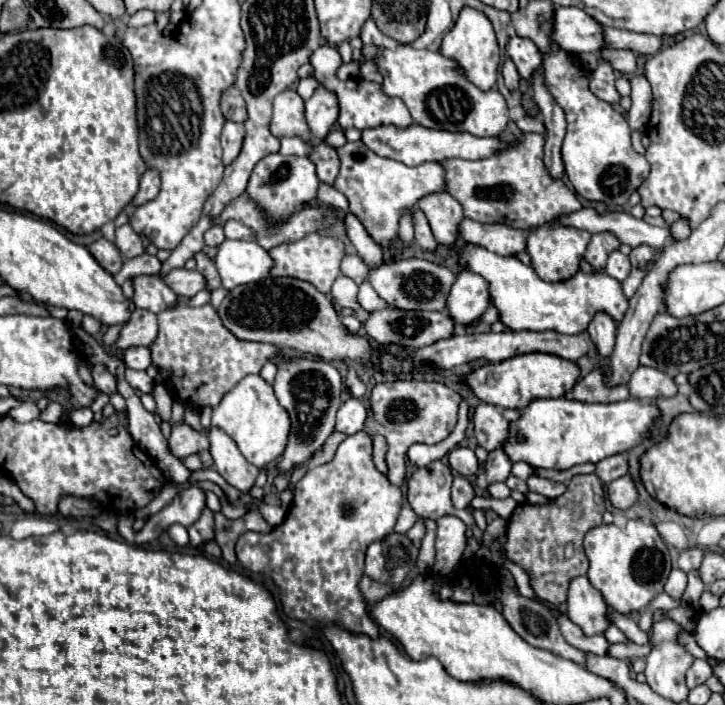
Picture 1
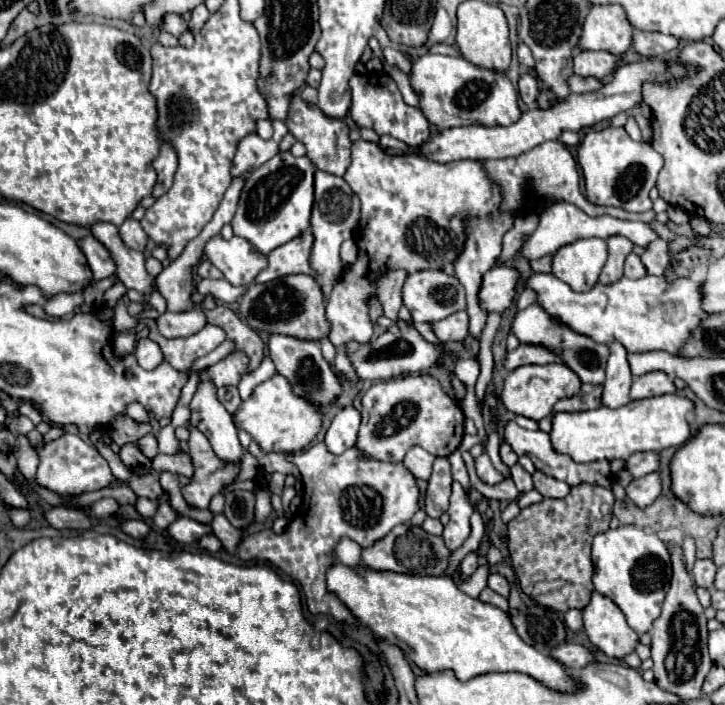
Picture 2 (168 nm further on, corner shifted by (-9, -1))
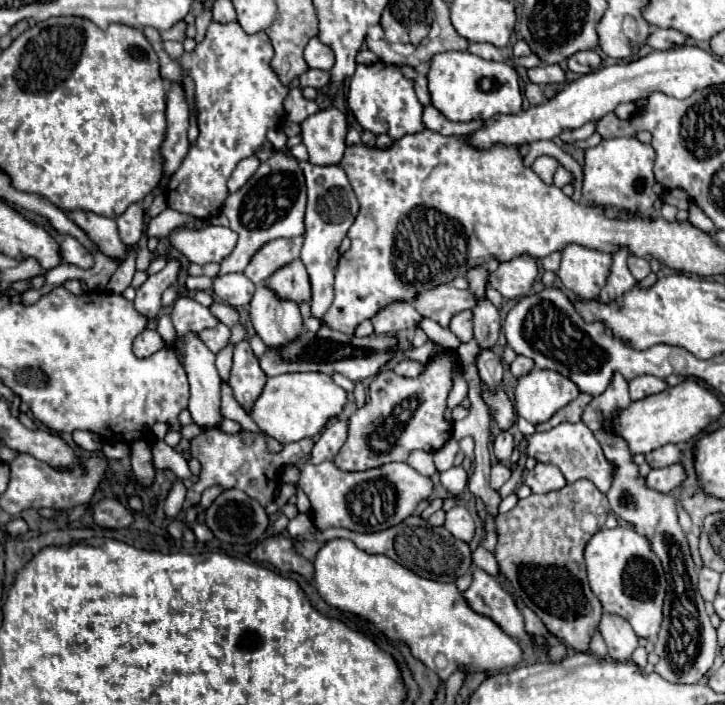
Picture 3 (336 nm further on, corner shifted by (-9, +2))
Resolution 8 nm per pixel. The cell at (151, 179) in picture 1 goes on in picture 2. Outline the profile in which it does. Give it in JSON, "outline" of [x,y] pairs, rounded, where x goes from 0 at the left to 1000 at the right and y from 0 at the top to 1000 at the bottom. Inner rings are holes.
{"outline":[[[225,204],[219,221],[211,230],[211,238],[217,244],[217,261],[211,267],[211,281],[219,281],[239,261],[239,250],[241,250],[241,241],[244,241],[244,218],[241,218],[241,213],[236,207]]]}

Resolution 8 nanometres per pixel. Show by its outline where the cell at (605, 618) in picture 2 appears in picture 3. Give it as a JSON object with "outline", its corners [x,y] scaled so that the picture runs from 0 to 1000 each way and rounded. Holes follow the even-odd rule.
{"outline":[[[832,870],[829,884],[826,884],[826,898],[832,901],[840,929],[848,938],[868,938],[873,923],[879,921],[879,901],[873,898],[870,887],[851,872]]]}

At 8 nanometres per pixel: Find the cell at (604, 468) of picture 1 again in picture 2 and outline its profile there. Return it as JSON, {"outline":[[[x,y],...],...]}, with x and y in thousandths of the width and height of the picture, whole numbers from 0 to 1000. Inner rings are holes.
{"outline":[[[876,641],[862,652],[862,667],[870,670],[873,678],[884,678],[898,672],[909,664],[909,644],[906,641]]]}

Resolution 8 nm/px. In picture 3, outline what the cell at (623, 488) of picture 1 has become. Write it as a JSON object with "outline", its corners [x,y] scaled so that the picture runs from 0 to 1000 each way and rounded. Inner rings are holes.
{"outline":[[[939,657],[934,660],[923,660],[923,662],[912,662],[912,665],[901,665],[892,674],[892,691],[912,696],[912,699],[923,699],[928,696],[934,688],[939,688],[945,682],[945,665]]]}

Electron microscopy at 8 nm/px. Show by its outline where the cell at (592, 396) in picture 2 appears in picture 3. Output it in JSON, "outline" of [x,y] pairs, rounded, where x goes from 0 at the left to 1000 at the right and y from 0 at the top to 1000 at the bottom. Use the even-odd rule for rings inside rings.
{"outline":[[[799,557],[799,563],[793,566],[793,569],[788,569],[785,574],[779,574],[777,580],[771,580],[757,597],[752,597],[752,600],[743,600],[741,603],[741,611],[757,611],[757,609],[763,609],[763,606],[768,606],[771,600],[796,600],[796,597],[801,597],[801,586],[804,586],[804,580],[810,577],[810,572],[815,569],[818,563],[815,560],[810,560],[810,557]]]}

